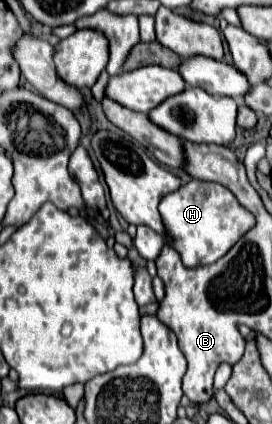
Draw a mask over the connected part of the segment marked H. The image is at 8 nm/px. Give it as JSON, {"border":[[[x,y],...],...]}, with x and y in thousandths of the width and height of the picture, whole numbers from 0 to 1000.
{"border":[[[706,422],[654,450],[618,455],[588,474],[588,507],[618,550],[610,578],[654,592],[691,634],[794,620],[941,526],[926,502],[912,502],[824,436],[735,422]]]}

